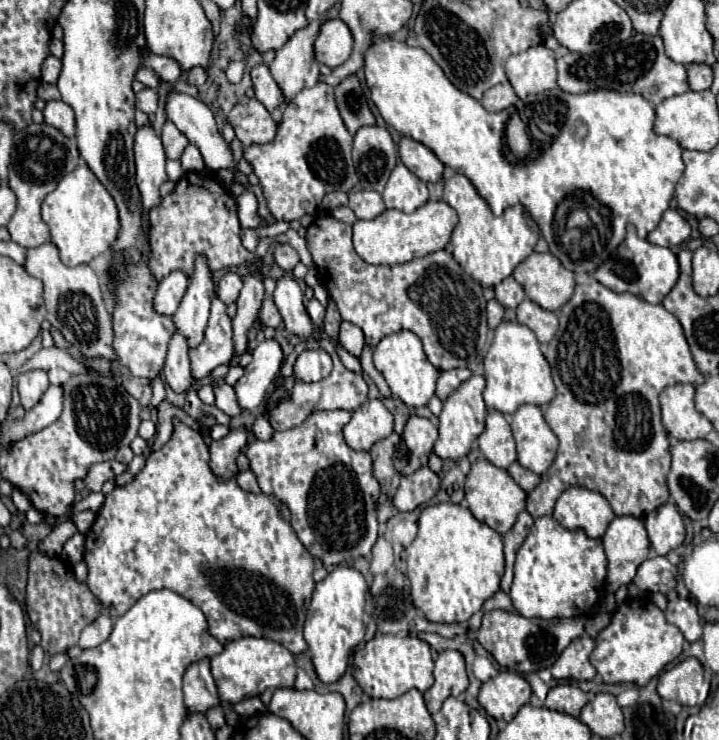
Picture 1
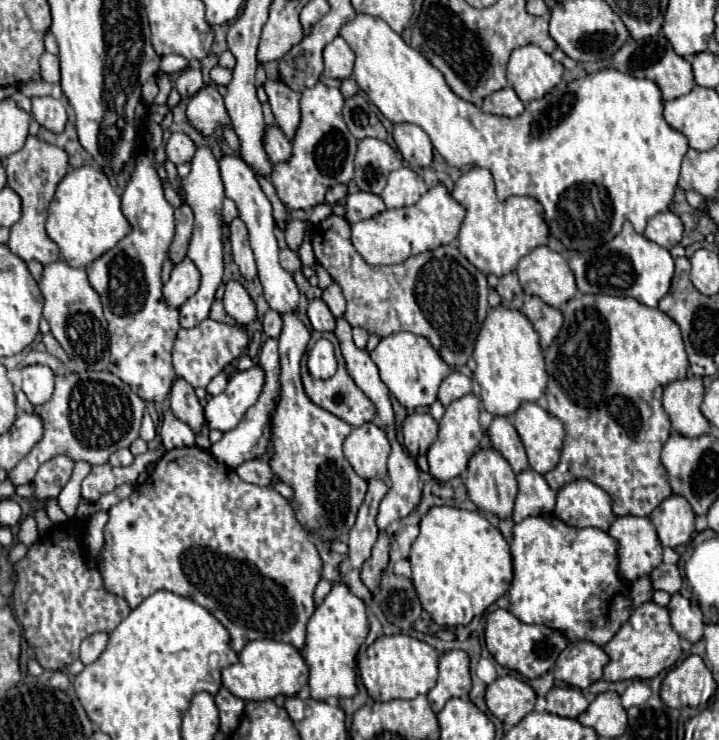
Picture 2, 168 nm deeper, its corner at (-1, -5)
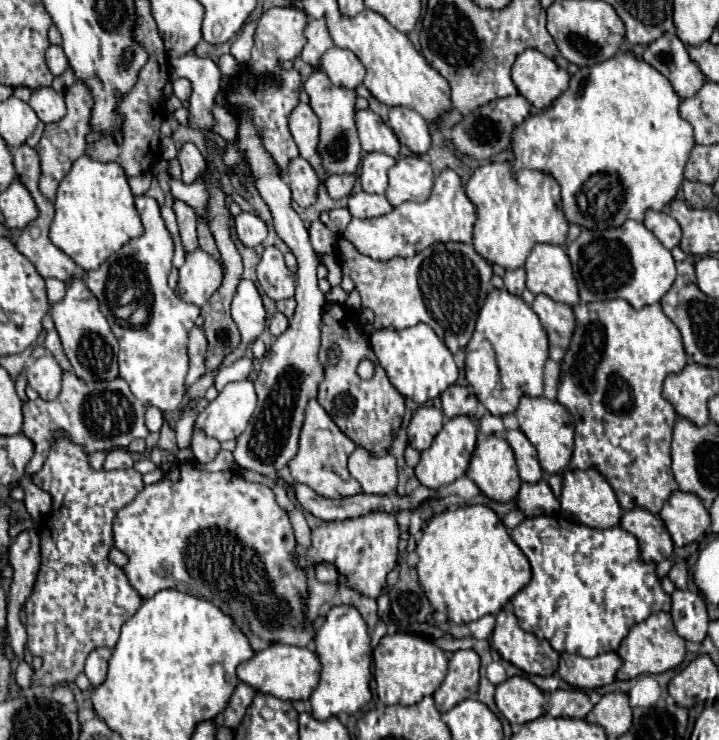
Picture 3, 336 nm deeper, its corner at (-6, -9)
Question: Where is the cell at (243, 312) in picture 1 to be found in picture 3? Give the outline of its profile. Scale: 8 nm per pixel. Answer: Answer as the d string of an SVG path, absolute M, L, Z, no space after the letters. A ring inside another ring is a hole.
M240 212L238 216L234 216L234 226L236 226L236 234L244 246L258 246L258 244L262 244L262 240L268 234L266 224L250 212Z

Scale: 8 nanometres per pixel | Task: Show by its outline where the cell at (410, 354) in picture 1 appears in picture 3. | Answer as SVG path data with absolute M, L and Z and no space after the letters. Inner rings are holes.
M424 322L404 330L390 330L390 328L376 330L370 336L370 344L378 358L378 364L386 370L392 386L400 394L412 398L418 404L426 404L428 400L440 396L458 378L458 368L452 358L452 352Z

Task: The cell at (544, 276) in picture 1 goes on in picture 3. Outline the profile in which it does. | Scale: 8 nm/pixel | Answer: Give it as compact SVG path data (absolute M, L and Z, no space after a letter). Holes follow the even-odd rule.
M536 244L526 260L526 288L534 294L546 294L556 302L574 306L580 302L572 266L562 246Z

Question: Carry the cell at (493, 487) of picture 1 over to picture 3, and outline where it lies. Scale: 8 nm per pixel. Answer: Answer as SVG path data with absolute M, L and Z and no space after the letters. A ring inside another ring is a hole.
M496 434L478 438L466 474L496 502L514 500L522 484L510 444Z

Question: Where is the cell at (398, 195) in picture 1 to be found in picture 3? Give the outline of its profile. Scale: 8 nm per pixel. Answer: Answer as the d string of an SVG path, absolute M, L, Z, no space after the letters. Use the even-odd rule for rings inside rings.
M422 156L398 158L388 176L390 184L386 190L386 198L392 206L400 206L406 200L424 202L430 198L434 172L430 162L426 162Z

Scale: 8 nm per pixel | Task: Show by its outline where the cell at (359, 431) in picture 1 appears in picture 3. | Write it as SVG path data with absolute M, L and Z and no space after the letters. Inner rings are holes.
M358 446L348 458L348 470L366 494L392 494L396 490L398 470L396 458L390 452L370 456L368 450Z

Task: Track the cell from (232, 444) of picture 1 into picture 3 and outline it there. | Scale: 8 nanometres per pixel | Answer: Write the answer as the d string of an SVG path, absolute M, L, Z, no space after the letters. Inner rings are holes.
M246 116L238 118L238 144L246 152L260 196L272 210L276 234L288 244L288 248L294 252L298 260L296 294L294 294L298 306L294 310L294 316L290 318L288 330L274 340L274 346L270 346L270 350L262 358L262 368L254 382L258 404L248 422L248 428L236 440L236 450L234 450L234 460L238 462L240 468L254 470L264 476L276 476L278 470L284 468L296 456L306 404L318 396L318 386L324 380L324 368L320 366L318 352L320 352L320 316L322 316L326 298L316 284L318 260L316 260L316 252L312 250L308 230L304 228L300 216L290 206L292 202L290 188L280 176L280 172L276 170L272 156L260 146L256 128L252 126L252 120Z

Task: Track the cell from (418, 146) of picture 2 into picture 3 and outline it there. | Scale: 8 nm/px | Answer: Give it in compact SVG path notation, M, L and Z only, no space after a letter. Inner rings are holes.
M394 106L388 114L388 124L398 140L414 154L424 154L430 148L430 132L426 120L412 108Z

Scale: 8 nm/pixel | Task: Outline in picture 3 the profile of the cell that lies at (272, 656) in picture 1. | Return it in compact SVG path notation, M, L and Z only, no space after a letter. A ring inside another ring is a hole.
M272 644L268 650L256 652L254 658L238 666L238 678L258 692L272 694L282 700L308 700L320 680L320 660L316 652L302 646Z

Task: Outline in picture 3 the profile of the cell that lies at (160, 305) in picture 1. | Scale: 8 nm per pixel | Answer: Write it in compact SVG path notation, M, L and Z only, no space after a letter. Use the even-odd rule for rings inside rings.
M196 248L194 252L186 254L186 262L180 268L176 292L186 302L202 308L210 300L210 296L220 288L222 274L224 270L220 262L208 252Z

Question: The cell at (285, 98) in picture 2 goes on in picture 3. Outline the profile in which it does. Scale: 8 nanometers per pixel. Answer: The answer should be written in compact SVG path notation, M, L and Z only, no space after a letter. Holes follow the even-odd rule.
M298 104L296 110L290 114L290 132L294 136L294 142L300 150L300 156L306 158L312 168L324 178L322 160L318 154L318 134L320 134L320 122L314 114L314 110L308 104Z

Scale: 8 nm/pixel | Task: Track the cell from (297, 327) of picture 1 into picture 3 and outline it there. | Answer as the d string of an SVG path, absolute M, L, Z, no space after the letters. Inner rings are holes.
M266 248L258 264L258 282L272 300L294 296L294 274L286 268L284 255L278 248Z

